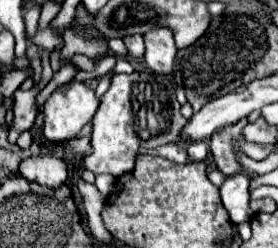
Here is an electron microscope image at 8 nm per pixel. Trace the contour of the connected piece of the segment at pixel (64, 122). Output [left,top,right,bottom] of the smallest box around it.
[42,82,98,142]

